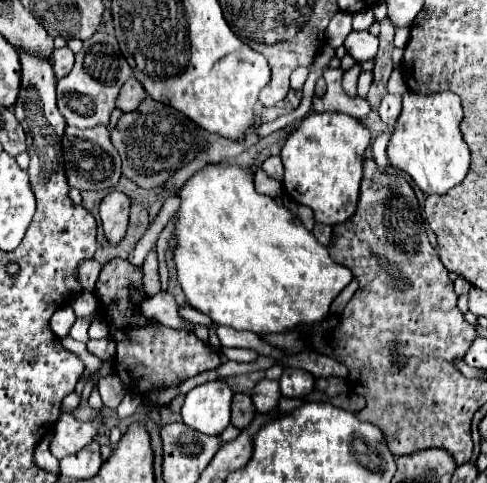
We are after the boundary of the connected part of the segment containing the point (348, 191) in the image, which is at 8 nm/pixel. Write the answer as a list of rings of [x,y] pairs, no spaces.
[[[337,111],[309,113],[301,125],[289,133],[281,149],[281,159],[285,165],[283,187],[287,195],[295,203],[311,207],[317,223],[337,225],[347,221],[357,209],[363,153],[369,143],[369,129],[355,117]]]

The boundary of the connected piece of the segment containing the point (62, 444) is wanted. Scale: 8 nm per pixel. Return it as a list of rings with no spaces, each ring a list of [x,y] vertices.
[[[63,413],[59,417],[59,423],[55,425],[55,437],[49,447],[53,457],[63,459],[67,455],[75,455],[93,441],[99,427],[101,421],[85,423],[85,421],[77,421],[71,413]]]

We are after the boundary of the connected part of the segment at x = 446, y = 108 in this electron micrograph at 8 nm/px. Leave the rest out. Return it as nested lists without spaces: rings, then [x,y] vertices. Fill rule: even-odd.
[[[407,91],[403,95],[403,111],[395,123],[387,155],[393,167],[409,173],[425,195],[443,195],[459,185],[469,169],[469,147],[463,141],[459,121],[463,117],[461,101],[451,91],[417,95]]]

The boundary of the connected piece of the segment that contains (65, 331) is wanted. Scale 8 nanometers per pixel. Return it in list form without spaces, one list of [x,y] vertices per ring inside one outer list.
[[[65,305],[63,309],[57,309],[51,317],[51,331],[57,335],[57,337],[67,337],[69,335],[69,329],[71,325],[75,323],[75,313],[71,309],[71,305]]]

